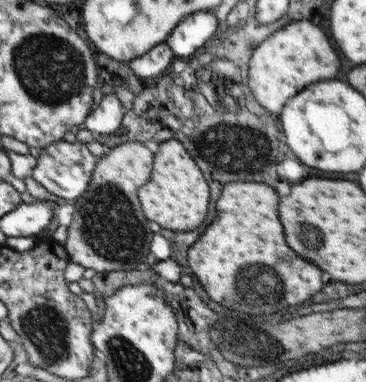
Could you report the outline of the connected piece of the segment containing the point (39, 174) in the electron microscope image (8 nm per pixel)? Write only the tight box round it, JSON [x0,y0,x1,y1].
[32,140,99,201]

